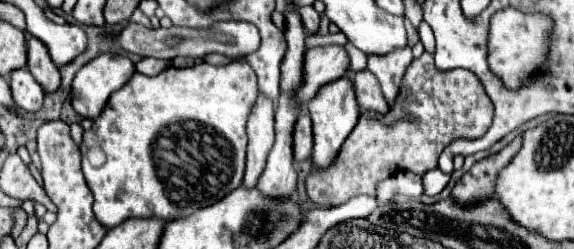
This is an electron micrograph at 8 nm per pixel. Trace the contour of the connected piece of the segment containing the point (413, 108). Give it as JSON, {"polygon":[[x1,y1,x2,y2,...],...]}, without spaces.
{"polygon":[[424,53,408,67,402,81,402,93,398,95,398,105,394,105,394,109,390,109,386,117,370,117,370,113,362,113,358,125,344,141,336,159,326,169,312,169,308,173,308,177,304,179,306,195,320,207,336,207,356,195,376,197,376,183,384,181,394,171,412,171,416,175,424,175,426,171,438,167,440,153,452,141,482,137,490,127,492,115,494,105,490,105,490,99,486,97,486,93,482,93,482,85,478,85,478,79,472,73,466,73,464,69,442,73,434,67,434,57,430,53]]}

